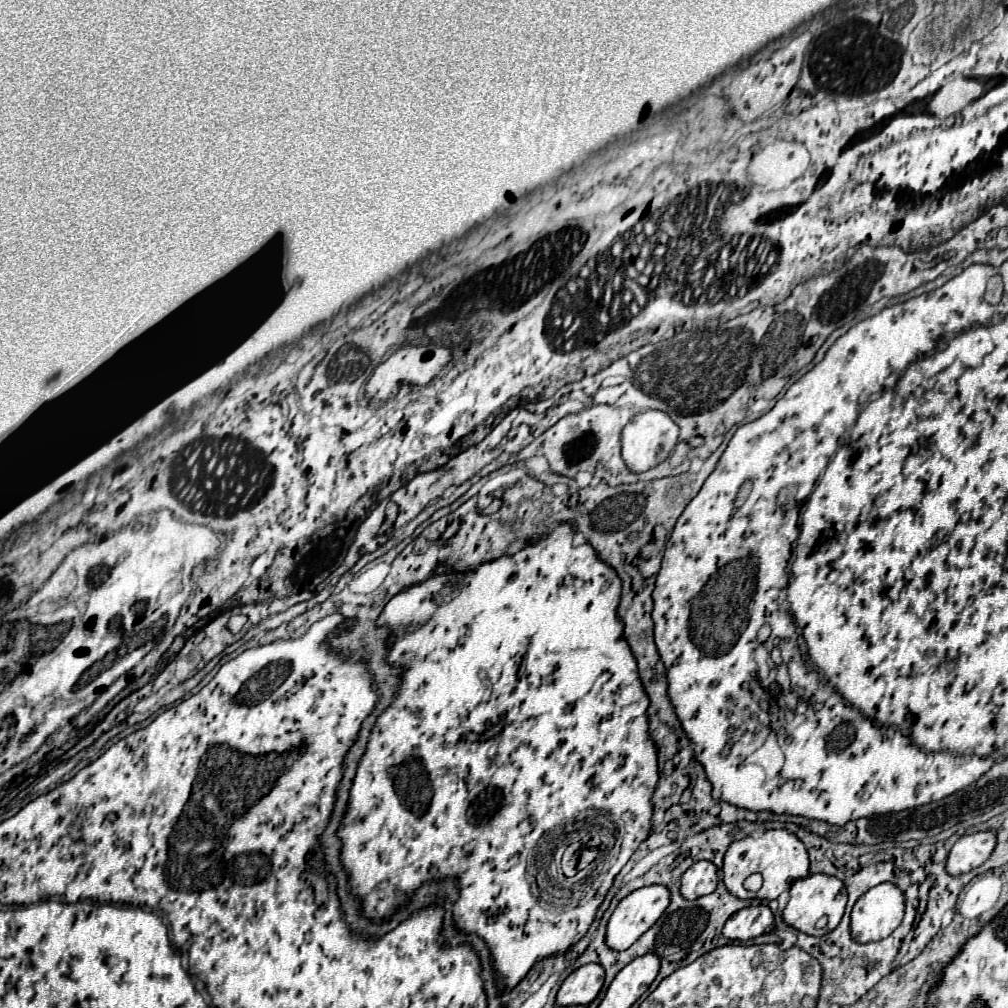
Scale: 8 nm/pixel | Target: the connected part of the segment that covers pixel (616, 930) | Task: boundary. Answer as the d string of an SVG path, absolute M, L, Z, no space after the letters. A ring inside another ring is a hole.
M649 885L629 893L613 911L607 923L607 945L615 951L631 947L669 905L665 885Z

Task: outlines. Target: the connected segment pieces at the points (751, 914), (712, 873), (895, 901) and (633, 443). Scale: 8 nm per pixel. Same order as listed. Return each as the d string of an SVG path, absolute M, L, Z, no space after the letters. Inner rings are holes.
M767 905L745 907L727 919L723 927L723 935L727 939L747 941L763 935L767 929L771 929L771 925L773 925L773 913Z
M711 861L693 863L681 877L681 895L685 899L699 899L717 889L719 869Z
M881 883L859 897L851 911L851 937L859 943L889 937L901 923L905 895L893 883Z
M647 409L643 413L637 413L623 429L621 435L621 447L623 447L623 461L629 465L629 469L633 469L635 473L647 471L655 465L659 465L669 453L671 449L677 445L677 437L679 437L679 427L677 423L663 411L657 409Z

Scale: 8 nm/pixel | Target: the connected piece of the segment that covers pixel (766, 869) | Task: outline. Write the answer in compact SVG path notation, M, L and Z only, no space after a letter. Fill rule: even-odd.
M771 829L761 835L749 835L741 841L735 841L723 859L723 883L739 899L777 899L783 891L789 891L791 885L809 875L809 855L801 839L785 829ZM753 873L763 877L763 887L753 893L743 887L745 879Z

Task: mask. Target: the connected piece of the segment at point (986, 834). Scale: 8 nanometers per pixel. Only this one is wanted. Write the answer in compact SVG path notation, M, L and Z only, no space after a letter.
M991 829L959 837L959 841L953 845L947 857L947 871L951 875L961 875L967 873L969 869L983 865L991 857L995 845L997 835Z

